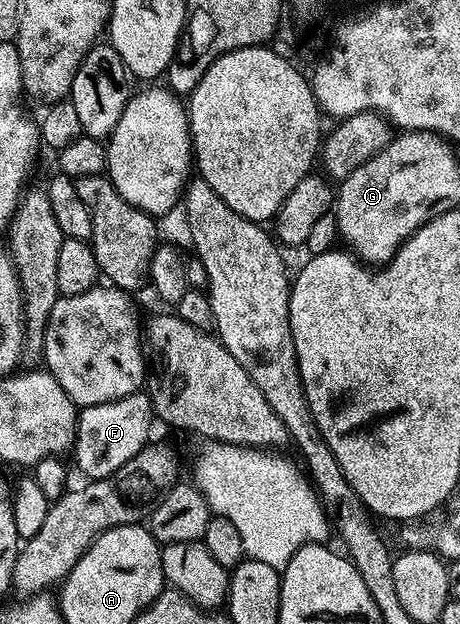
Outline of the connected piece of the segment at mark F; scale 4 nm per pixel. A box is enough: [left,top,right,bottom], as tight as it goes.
[73,391,153,478]

